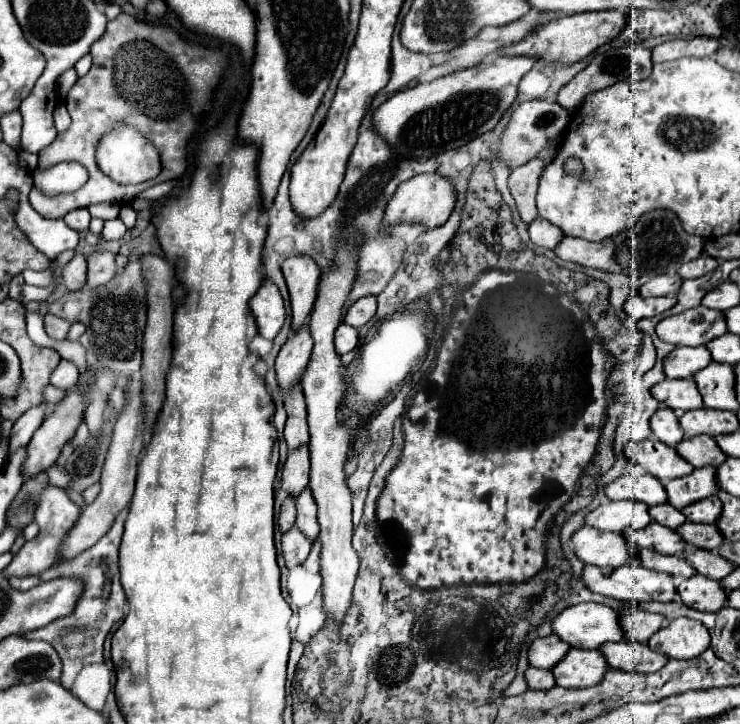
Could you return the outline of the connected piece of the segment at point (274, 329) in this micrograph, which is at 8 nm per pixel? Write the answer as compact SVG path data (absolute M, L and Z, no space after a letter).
M266 277L262 281L262 287L250 299L250 311L256 319L258 333L266 339L274 339L286 319L286 309L284 309L282 295L272 279Z

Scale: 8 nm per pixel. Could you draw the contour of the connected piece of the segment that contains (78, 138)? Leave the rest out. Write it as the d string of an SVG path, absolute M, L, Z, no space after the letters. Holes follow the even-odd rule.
M120 13L116 19L108 21L106 33L98 41L94 41L90 55L90 73L80 77L68 91L66 107L72 117L72 125L66 133L60 133L48 149L40 153L38 161L40 167L60 161L78 161L88 169L90 179L80 191L60 197L42 197L38 189L32 189L30 203L44 217L64 217L72 209L88 207L94 203L130 203L132 197L152 185L182 177L188 169L188 143L198 131L202 115L212 109L212 91L230 65L228 53L222 47L206 47L202 43L186 41L170 25L140 21L128 13ZM122 51L124 89L118 87L120 81L116 77L116 59L122 55ZM116 123L128 123L134 125L134 129L138 129L140 133L146 133L146 139L156 147L162 161L162 171L156 179L138 185L120 185L102 173L94 157L96 147L100 143L100 137L108 133Z

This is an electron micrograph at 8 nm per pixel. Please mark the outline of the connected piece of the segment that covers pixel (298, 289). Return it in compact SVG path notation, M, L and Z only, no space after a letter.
M288 257L282 263L284 279L290 291L290 305L292 305L292 331L306 325L308 315L312 313L318 281L320 281L320 267L310 257Z

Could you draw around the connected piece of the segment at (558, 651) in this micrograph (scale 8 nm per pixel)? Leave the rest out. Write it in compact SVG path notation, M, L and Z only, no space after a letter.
M556 635L538 637L528 647L528 661L532 667L538 669L552 669L568 653L568 649L570 647L562 643L562 639L558 639Z

